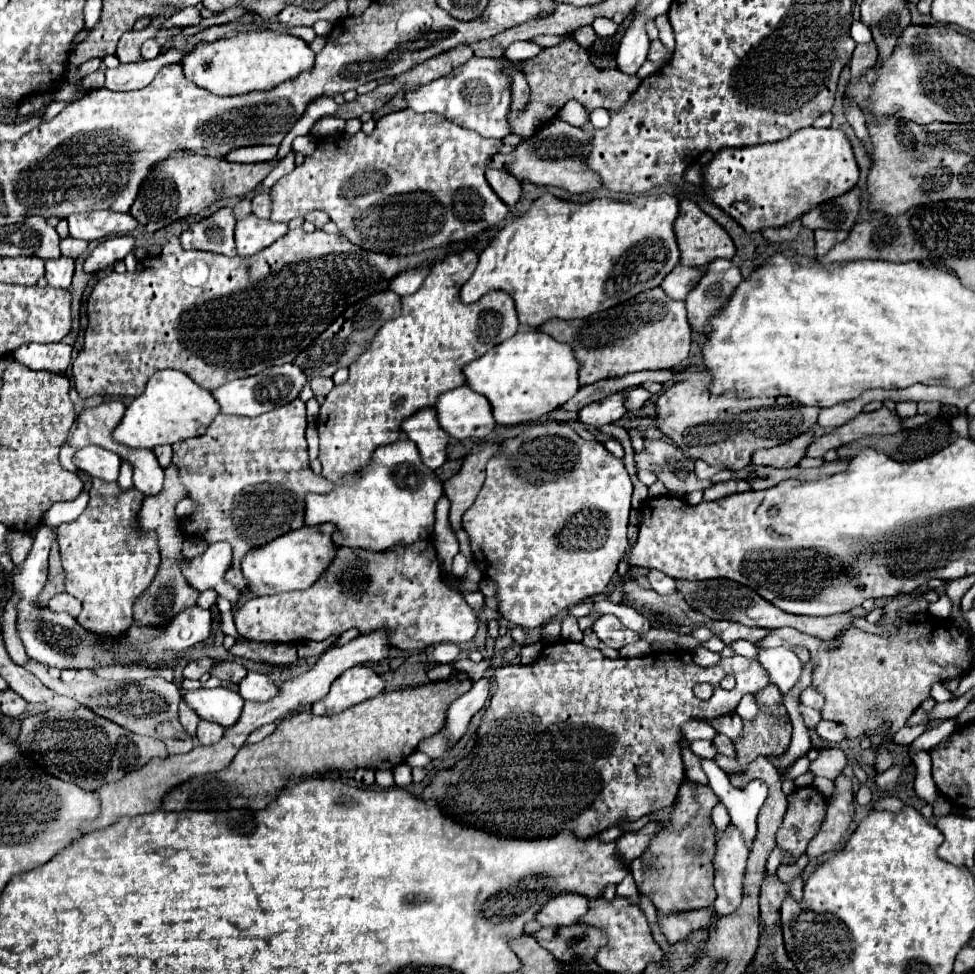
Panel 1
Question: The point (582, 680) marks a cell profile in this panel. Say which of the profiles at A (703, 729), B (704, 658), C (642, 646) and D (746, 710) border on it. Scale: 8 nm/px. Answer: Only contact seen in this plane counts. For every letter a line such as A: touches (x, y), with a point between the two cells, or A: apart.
A: touches (682, 724)
B: touches (701, 665)
C: touches (635, 656)
D: touches (741, 699)

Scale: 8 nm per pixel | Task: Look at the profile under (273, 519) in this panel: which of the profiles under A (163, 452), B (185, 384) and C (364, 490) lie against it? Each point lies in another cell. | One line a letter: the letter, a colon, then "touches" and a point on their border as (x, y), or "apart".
A: touches (172, 454)
B: touches (200, 434)
C: touches (306, 495)

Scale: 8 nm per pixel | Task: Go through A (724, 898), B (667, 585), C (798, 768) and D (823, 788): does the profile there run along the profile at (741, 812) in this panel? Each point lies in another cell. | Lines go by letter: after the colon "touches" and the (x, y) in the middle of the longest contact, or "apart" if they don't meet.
A: touches (741, 832)
B: apart
C: apart
D: apart

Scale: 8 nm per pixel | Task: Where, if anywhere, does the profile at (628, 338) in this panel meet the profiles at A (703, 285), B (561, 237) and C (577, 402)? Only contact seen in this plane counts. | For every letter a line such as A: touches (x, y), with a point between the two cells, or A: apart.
A: touches (686, 314)
B: touches (600, 310)
C: touches (628, 373)

